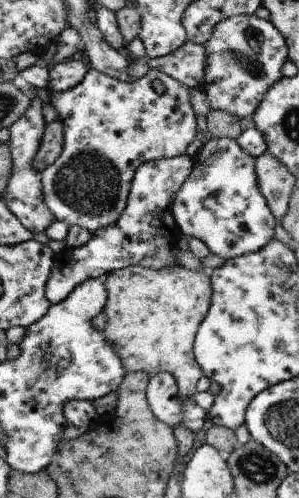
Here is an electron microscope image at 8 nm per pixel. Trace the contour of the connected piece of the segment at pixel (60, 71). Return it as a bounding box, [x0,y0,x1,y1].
[45,59,89,93]

